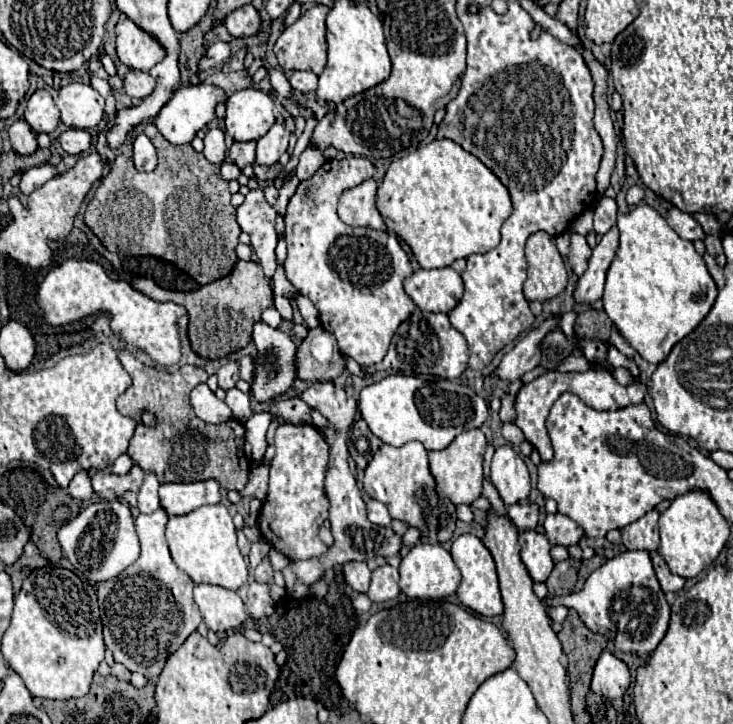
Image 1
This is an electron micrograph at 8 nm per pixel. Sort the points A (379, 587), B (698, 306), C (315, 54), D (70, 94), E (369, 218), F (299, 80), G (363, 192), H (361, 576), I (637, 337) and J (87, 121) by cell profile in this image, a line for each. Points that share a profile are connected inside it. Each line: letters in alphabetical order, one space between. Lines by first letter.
A
B I
C
D J
E G
F
H

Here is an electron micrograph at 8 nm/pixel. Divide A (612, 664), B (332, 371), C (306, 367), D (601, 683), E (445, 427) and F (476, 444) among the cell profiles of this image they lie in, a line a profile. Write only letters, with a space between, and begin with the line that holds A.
A D
B C
E
F

